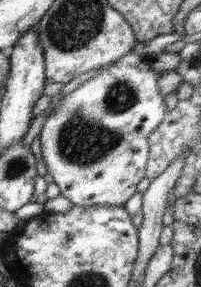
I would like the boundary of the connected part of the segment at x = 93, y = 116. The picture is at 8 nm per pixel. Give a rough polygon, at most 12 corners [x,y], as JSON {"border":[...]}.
{"border":[[152,57],[64,96],[42,158],[76,206],[123,206],[168,112]]}

